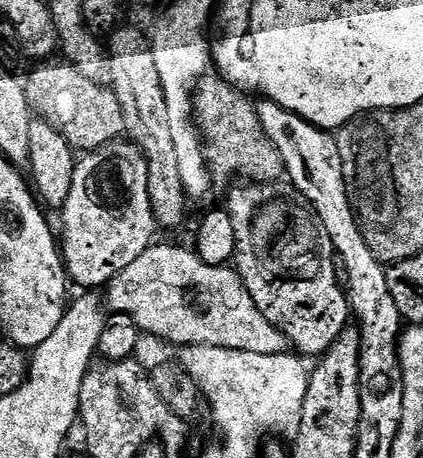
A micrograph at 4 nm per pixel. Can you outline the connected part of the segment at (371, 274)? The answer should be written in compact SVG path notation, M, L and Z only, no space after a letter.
M262 100L256 106L256 122L260 127L261 133L265 139L272 143L274 150L277 151L282 162L286 165L289 177L293 185L296 186L315 205L316 212L320 220L324 220L324 228L328 228L328 236L332 236L335 255L340 259L341 265L350 269L350 286L348 282L348 301L352 307L353 313L357 315L360 312L366 312L366 306L372 306L374 292L378 292L380 282L387 278L387 267L381 266L380 258L368 248L364 240L362 230L358 227L358 215L354 213L354 203L350 193L350 184L348 181L348 166L344 161L344 150L338 147L338 142L333 133L329 130L321 130L318 126L312 125L308 120L293 114L291 110L286 110L280 104L269 100Z

